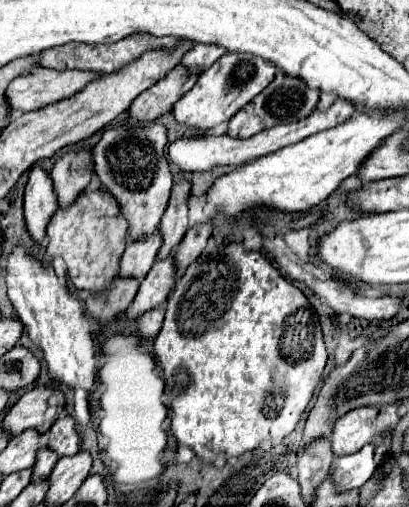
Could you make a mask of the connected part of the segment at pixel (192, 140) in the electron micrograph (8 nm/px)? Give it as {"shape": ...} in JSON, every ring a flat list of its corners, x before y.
{"shape":[[335,100,331,104,331,108,325,110,325,112,313,110,311,116,307,116,305,120,273,126,273,128,263,130,263,132,259,132,259,134,255,134,247,140,239,140,239,138,231,138,231,136,189,136,189,138,183,136,183,138,177,138,175,142,171,142,167,146,167,158,169,158,171,164,175,164,183,172,205,172,205,170,213,170,217,166,229,166,229,164,231,166,243,166,247,162,253,162,257,158,261,158,261,156,277,152,277,150,281,150,289,144,301,142,309,134,333,128,333,126,345,122,351,114,353,114,353,108,349,108,347,102,337,102]]}

